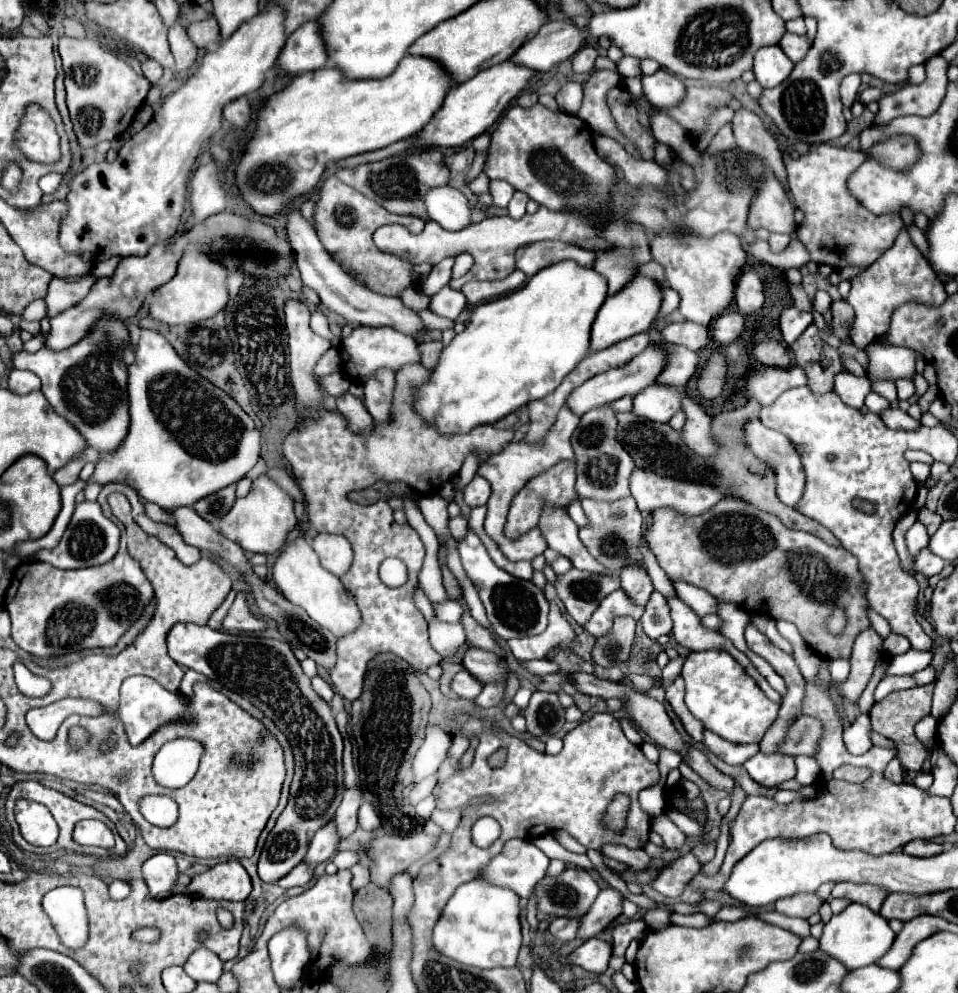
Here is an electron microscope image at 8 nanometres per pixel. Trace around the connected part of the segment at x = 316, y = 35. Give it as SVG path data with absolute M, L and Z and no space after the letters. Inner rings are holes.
M306 21L306 25L300 25L286 39L278 65L286 75L300 75L328 65L328 53L318 21Z

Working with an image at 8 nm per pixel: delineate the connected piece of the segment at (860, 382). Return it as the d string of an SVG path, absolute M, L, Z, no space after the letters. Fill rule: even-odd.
M844 369L834 379L834 391L846 405L860 409L864 405L864 397L872 391L872 387L870 387L868 377L858 377Z

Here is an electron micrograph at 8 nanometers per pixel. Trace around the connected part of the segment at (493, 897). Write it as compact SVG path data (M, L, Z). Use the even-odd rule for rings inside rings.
M482 879L468 881L456 889L444 907L444 913L434 927L434 947L446 957L478 969L516 967L522 943L520 913L520 897L512 889Z

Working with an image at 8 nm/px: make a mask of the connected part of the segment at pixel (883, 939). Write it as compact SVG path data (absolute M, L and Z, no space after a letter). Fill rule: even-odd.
M850 903L842 913L832 915L832 919L824 925L824 933L820 937L820 947L842 961L848 969L858 969L876 963L894 943L896 933L890 929L888 921L860 903Z

